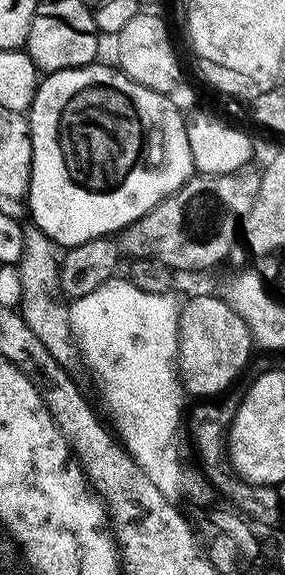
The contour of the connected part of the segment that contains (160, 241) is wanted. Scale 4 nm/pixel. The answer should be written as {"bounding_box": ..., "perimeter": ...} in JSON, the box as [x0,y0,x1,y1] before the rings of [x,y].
{"bounding_box":[125,171,262,273],"perimeter":[[[242,171],[235,175],[220,175],[220,176],[200,176],[192,178],[191,182],[183,186],[176,195],[168,197],[161,205],[157,205],[151,210],[148,215],[141,217],[135,224],[128,227],[125,232],[125,251],[128,256],[132,255],[132,260],[138,261],[140,259],[157,259],[159,262],[169,265],[171,270],[176,273],[182,273],[182,271],[207,271],[215,268],[221,264],[233,251],[237,241],[239,242],[242,232],[242,227],[252,213],[253,207],[256,204],[257,197],[260,193],[260,185],[262,183],[262,176],[256,172],[249,173],[250,171]]]}

